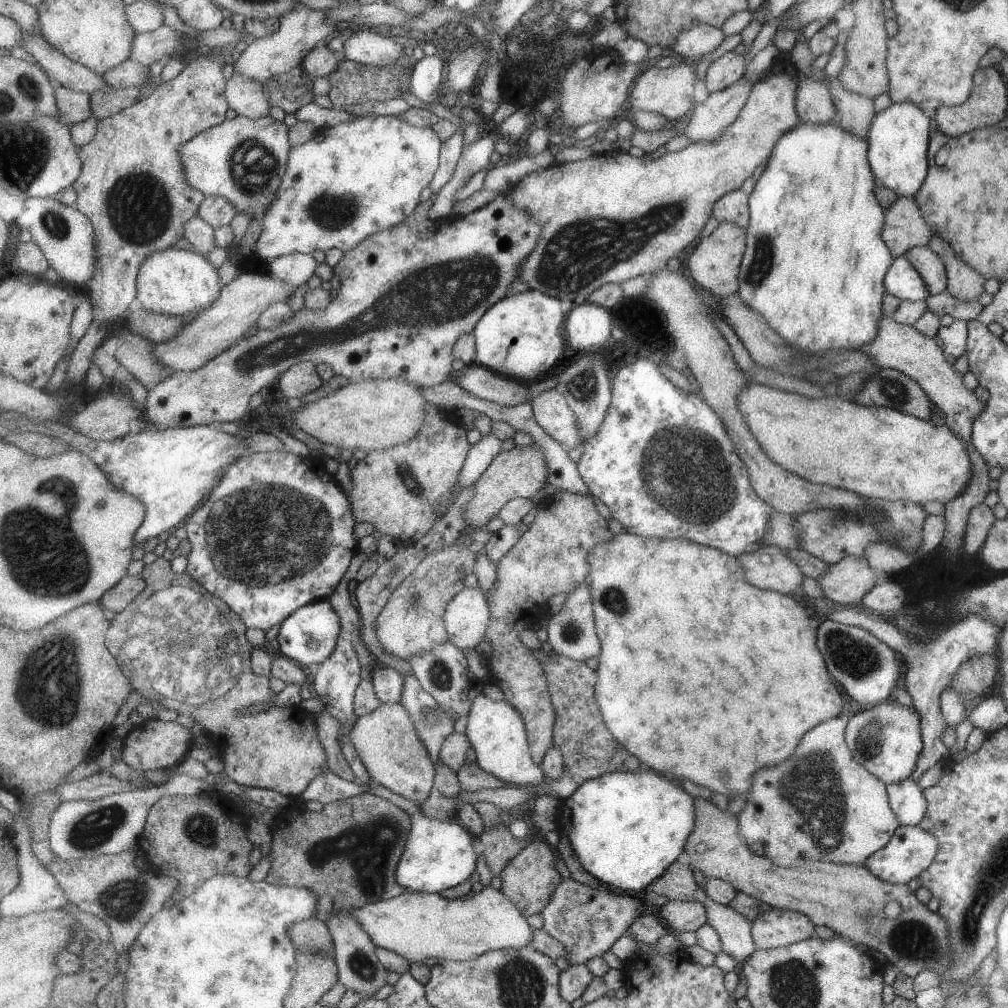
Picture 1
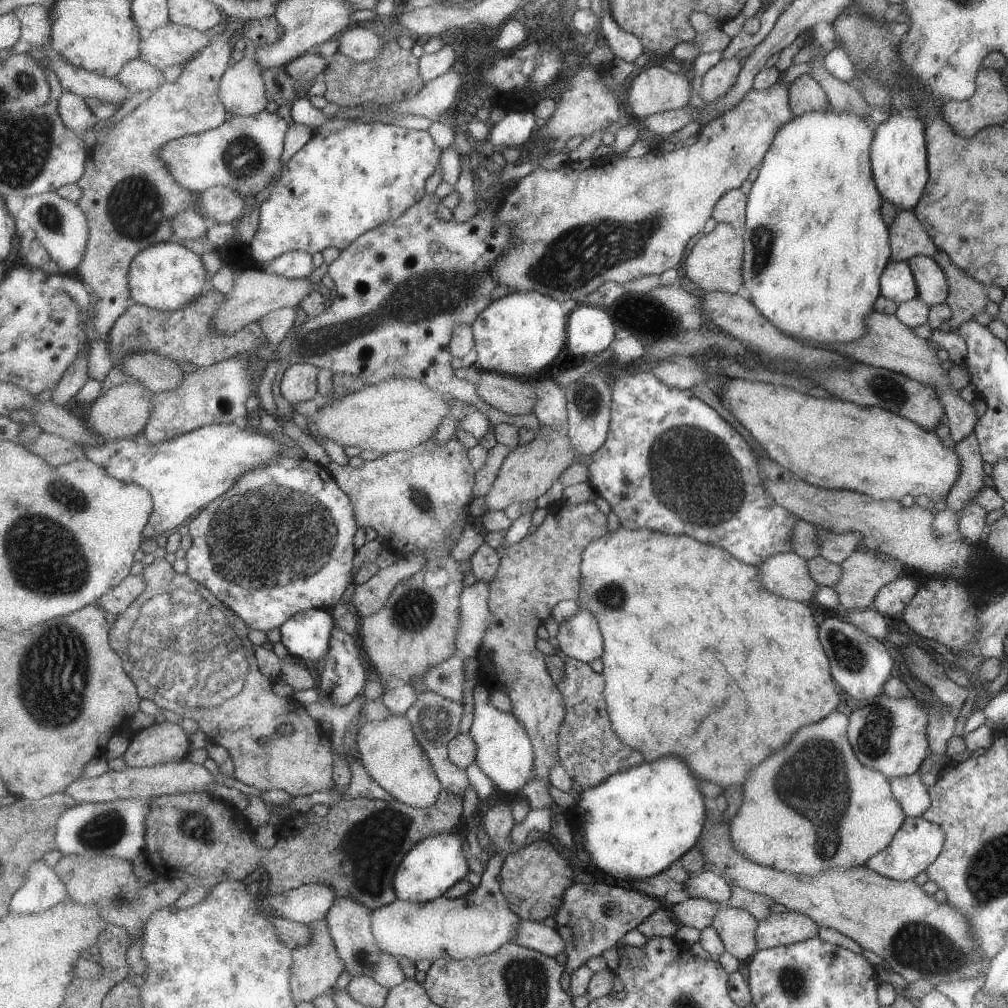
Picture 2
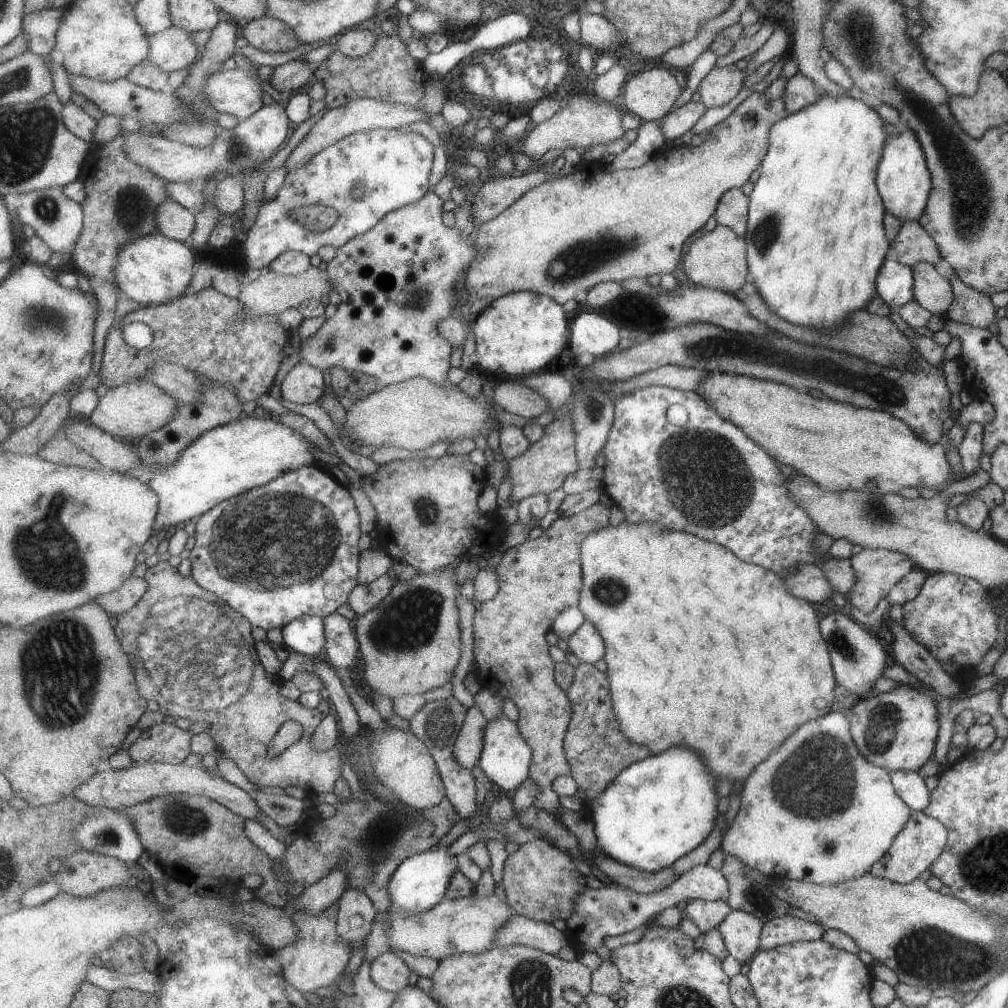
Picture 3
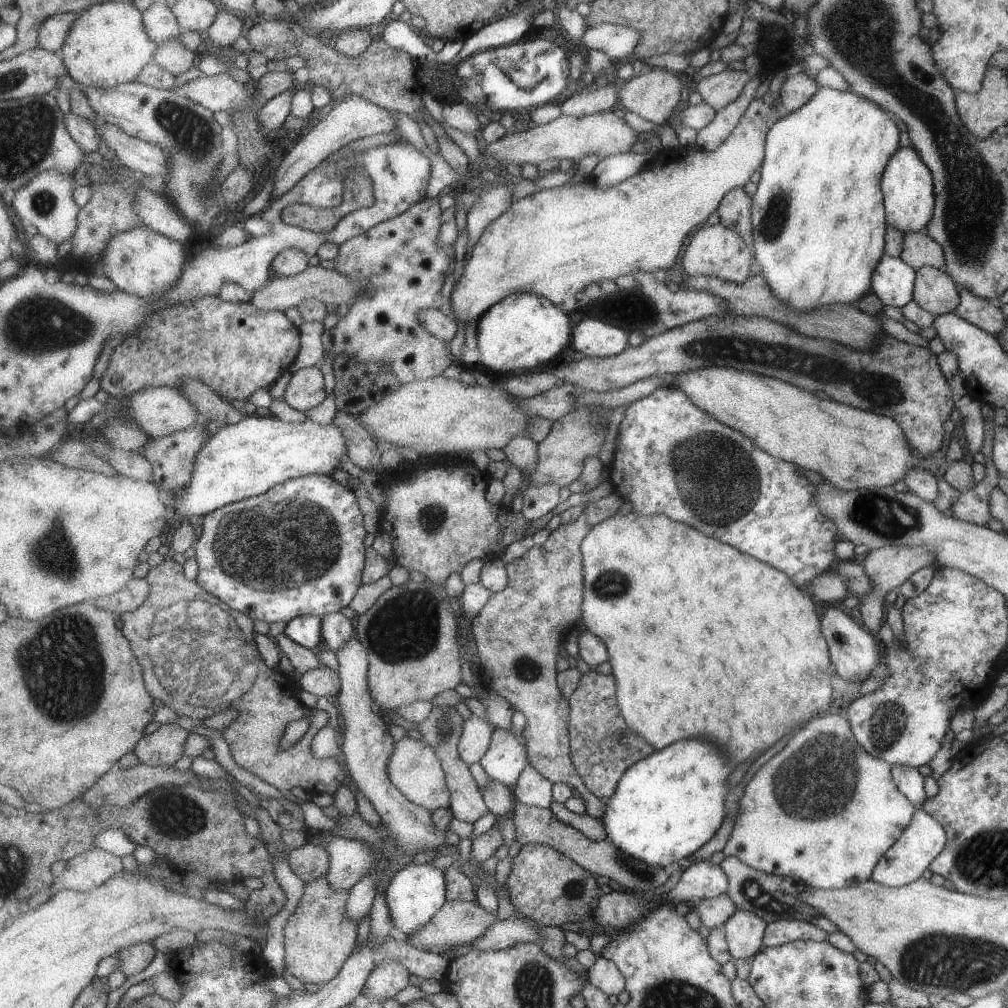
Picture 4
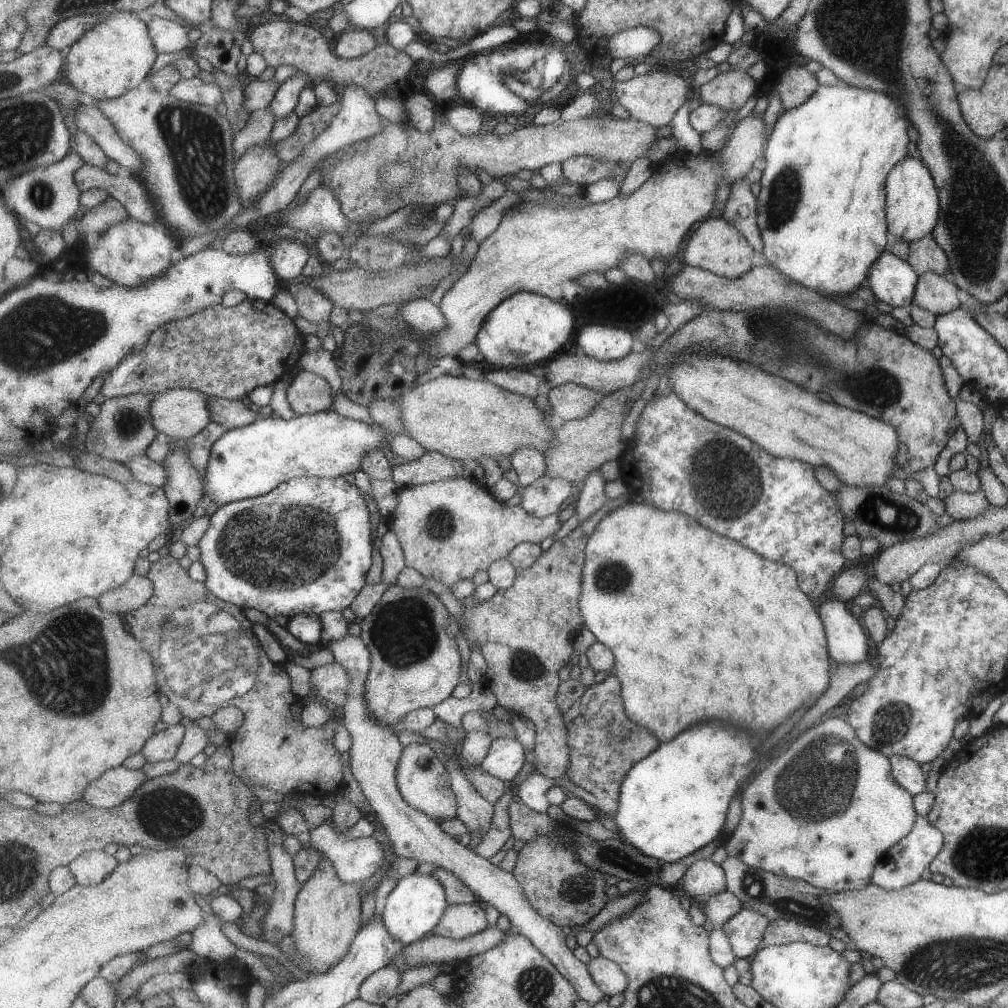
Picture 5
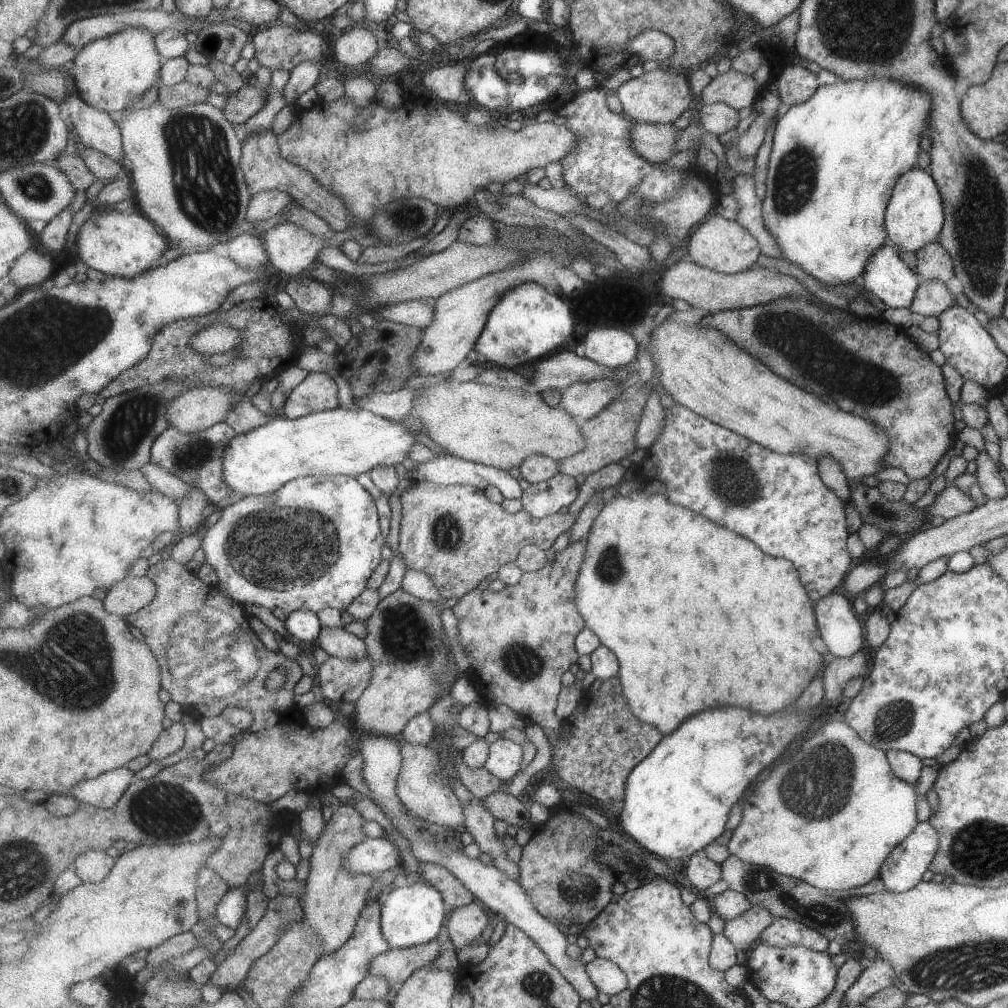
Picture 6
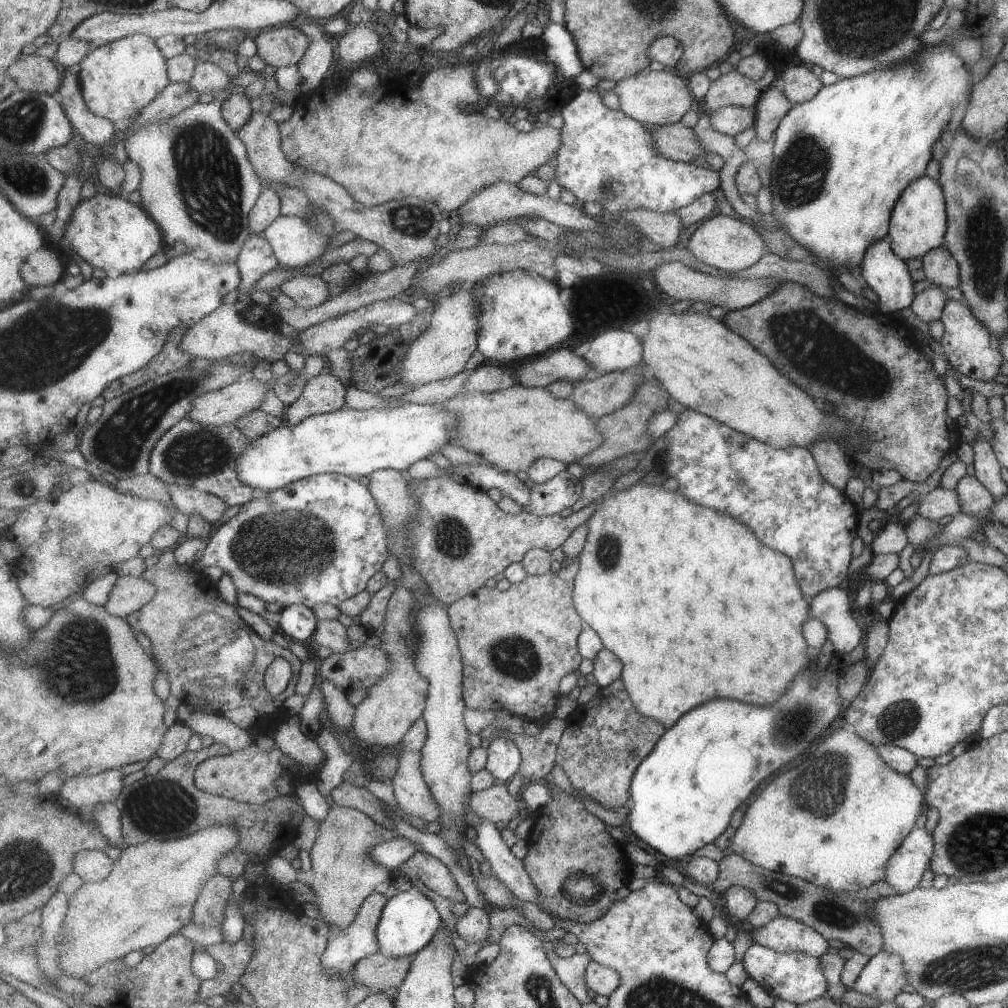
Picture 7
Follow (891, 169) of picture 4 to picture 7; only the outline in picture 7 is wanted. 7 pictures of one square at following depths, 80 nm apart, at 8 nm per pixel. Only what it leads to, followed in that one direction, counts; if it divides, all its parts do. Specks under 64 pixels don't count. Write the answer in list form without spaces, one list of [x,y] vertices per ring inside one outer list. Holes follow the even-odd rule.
[[[921,175],[912,180],[912,183],[901,191],[900,198],[896,200],[888,220],[888,234],[885,238],[892,245],[892,251],[901,260],[908,261],[909,258],[921,259],[927,251],[940,247],[944,242],[945,228],[948,228],[945,226],[945,222],[948,222],[945,211],[941,190],[933,179]]]

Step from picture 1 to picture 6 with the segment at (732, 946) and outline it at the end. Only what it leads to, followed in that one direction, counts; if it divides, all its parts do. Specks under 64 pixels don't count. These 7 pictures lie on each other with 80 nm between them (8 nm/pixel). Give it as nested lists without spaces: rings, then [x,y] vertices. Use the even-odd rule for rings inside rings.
[[[750,905],[738,917],[724,922],[725,938],[731,942],[736,950],[748,950],[758,942],[759,933],[771,924],[773,916],[759,905]]]

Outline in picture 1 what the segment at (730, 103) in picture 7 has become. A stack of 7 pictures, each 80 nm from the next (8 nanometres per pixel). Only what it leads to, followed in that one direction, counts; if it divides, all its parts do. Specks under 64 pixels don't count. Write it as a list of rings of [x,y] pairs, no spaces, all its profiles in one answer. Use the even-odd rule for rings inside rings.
[[[733,50],[726,52],[711,63],[705,80],[709,94],[722,91],[725,87],[735,83],[744,74],[746,66],[747,62],[743,57],[735,54]]]

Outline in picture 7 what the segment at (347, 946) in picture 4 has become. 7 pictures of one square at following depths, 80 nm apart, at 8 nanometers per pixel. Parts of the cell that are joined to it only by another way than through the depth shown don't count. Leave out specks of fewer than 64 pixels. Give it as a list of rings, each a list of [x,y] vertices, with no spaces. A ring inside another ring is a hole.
[[[333,804],[323,820],[319,827],[319,838],[317,838],[315,846],[311,850],[311,866],[314,874],[311,887],[313,893],[317,896],[315,902],[322,919],[330,924],[331,929],[333,927],[346,929],[357,918],[357,913],[365,899],[372,894],[381,882],[385,882],[389,877],[394,876],[394,872],[368,857],[368,853],[372,849],[384,842],[383,836],[379,834],[377,829],[379,824],[371,815],[359,809]]]

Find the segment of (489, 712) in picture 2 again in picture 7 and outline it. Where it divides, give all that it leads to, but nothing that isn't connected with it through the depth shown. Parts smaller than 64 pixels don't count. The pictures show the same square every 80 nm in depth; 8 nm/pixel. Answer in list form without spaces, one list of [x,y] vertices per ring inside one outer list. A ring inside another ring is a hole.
[[[509,736],[497,737],[487,750],[489,756],[486,768],[496,776],[498,782],[507,784],[520,771],[522,752],[519,746]]]

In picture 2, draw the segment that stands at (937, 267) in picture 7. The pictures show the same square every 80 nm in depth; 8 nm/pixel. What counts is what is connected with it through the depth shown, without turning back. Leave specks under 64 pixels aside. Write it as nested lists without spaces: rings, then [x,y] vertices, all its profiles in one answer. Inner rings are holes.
[[[899,210],[888,226],[888,236],[893,261],[907,262],[917,255],[932,259],[937,252],[932,237],[914,211]]]

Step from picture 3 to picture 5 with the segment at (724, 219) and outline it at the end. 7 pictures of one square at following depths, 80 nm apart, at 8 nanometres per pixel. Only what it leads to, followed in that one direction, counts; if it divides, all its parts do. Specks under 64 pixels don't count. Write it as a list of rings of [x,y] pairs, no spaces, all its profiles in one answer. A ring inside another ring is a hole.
[[[745,178],[734,180],[721,217],[738,229],[759,254],[764,244],[756,223],[757,211],[756,195],[751,192],[749,182]]]

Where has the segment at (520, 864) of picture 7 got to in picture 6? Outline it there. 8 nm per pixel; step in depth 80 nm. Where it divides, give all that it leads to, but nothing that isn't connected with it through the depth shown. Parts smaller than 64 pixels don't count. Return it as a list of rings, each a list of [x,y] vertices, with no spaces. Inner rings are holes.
[[[474,797],[464,808],[464,813],[468,832],[473,836],[481,852],[493,856],[494,865],[520,884],[520,864],[513,862],[507,856],[505,844],[495,829],[496,816],[491,814],[484,802],[477,797]]]

